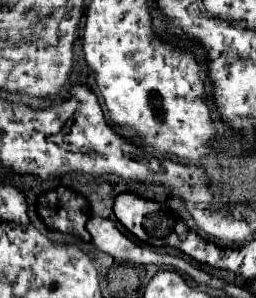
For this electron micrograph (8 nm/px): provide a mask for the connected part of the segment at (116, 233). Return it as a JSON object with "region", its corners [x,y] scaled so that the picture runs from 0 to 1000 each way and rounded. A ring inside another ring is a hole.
{"region":[[[359,732],[336,752],[359,812],[375,819],[383,839],[430,852],[438,866],[484,872],[492,846],[500,846],[500,792],[484,779],[461,772],[461,758],[422,738],[422,732]]]}

